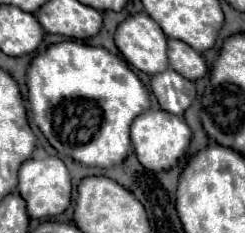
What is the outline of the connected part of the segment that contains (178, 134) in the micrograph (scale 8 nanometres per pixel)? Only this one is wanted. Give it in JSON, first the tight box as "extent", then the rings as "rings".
{"extent":[131,109,191,171],"rings":[[[149,109],[133,119],[131,123],[131,141],[139,163],[149,171],[163,171],[177,165],[179,157],[185,153],[191,141],[191,129],[183,117],[165,113],[163,109]]]}

